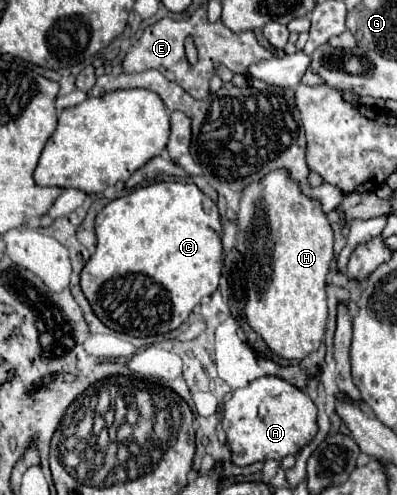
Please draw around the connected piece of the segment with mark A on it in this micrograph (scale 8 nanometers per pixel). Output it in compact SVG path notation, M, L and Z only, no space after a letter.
M259 377L251 381L243 389L235 389L227 401L221 405L221 425L227 435L227 445L231 449L231 463L237 467L245 467L257 461L275 459L281 461L287 455L299 453L317 433L317 407L309 399L307 393L287 383L281 377Z

